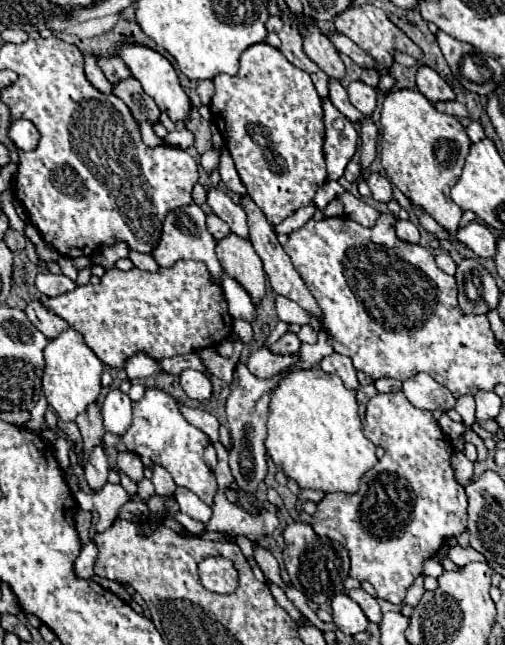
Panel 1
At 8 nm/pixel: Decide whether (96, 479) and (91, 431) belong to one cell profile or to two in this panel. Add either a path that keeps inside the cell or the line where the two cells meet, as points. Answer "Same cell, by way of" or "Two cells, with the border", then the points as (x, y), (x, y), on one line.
Two cells, with the border (83, 465), (88, 460), (89, 454), (92, 452), (92, 449), (94, 449), (96, 445), (102, 445)

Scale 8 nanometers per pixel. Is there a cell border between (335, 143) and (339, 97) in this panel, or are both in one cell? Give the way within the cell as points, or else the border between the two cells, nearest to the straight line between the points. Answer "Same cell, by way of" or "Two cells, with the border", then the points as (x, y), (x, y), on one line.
Two cells, with the border (329, 98), (329, 100), (334, 104), (334, 107), (336, 107), (336, 109), (338, 109), (338, 111), (340, 111), (342, 115), (345, 115), (354, 124)

